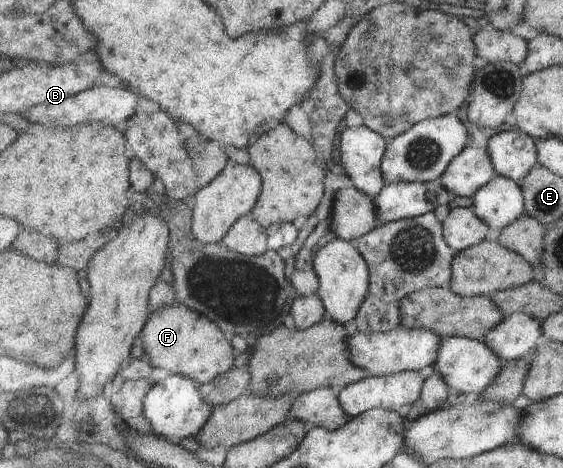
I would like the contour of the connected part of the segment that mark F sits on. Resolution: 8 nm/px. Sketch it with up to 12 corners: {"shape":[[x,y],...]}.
{"shape":[[182,303],[151,311],[153,367],[209,384],[234,367],[223,329]]}

